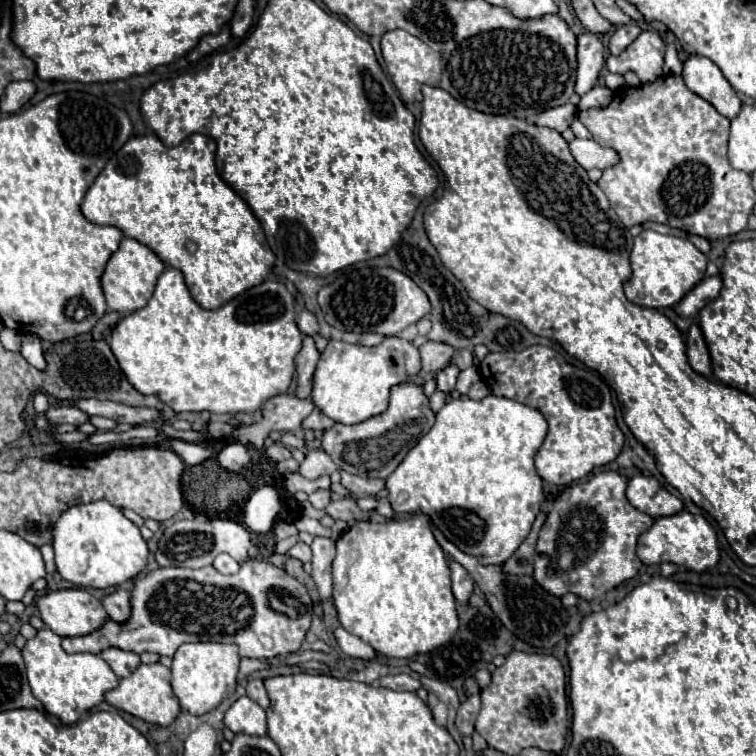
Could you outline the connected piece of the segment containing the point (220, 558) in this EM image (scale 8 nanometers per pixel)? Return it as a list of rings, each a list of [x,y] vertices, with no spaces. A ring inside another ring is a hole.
[[[218,554],[212,566],[214,566],[218,572],[222,572],[222,574],[234,574],[234,572],[238,572],[238,568],[240,568],[240,564],[238,564],[232,556],[226,556],[226,554]]]

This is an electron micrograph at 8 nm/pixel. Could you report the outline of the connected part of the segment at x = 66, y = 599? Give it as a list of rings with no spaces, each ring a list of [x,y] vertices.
[[[56,590],[38,600],[40,618],[58,636],[86,636],[106,624],[102,602],[88,590]]]

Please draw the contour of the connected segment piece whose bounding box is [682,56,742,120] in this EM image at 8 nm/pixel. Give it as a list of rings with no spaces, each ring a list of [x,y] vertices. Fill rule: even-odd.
[[[690,56],[684,62],[682,78],[694,94],[710,102],[728,120],[734,120],[734,116],[738,116],[738,112],[742,110],[740,98],[712,60],[704,56]]]

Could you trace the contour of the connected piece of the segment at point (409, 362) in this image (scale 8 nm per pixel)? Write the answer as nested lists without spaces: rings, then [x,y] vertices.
[[[386,336],[372,348],[330,340],[314,372],[312,400],[326,416],[340,424],[364,422],[388,408],[390,388],[414,378],[422,370],[420,362],[418,348],[398,336]]]

